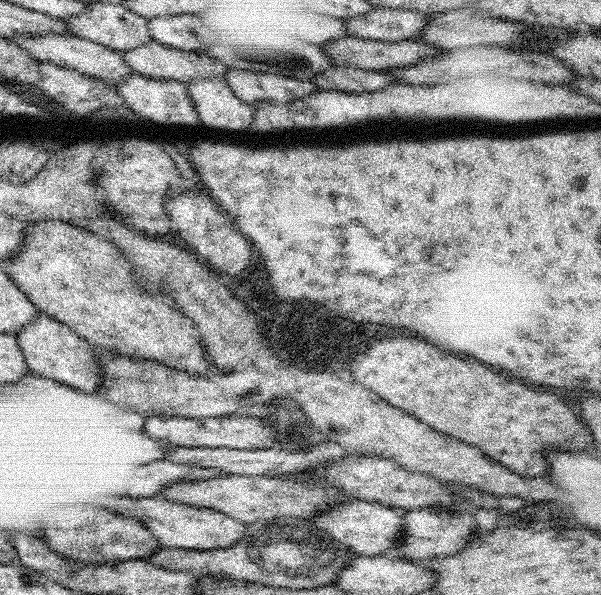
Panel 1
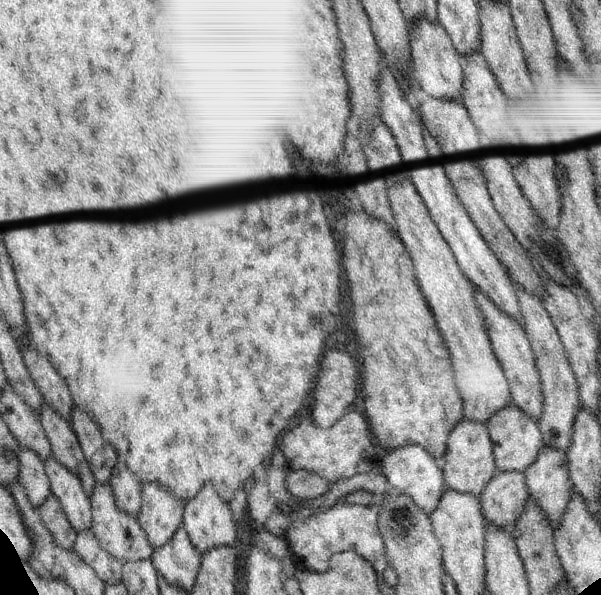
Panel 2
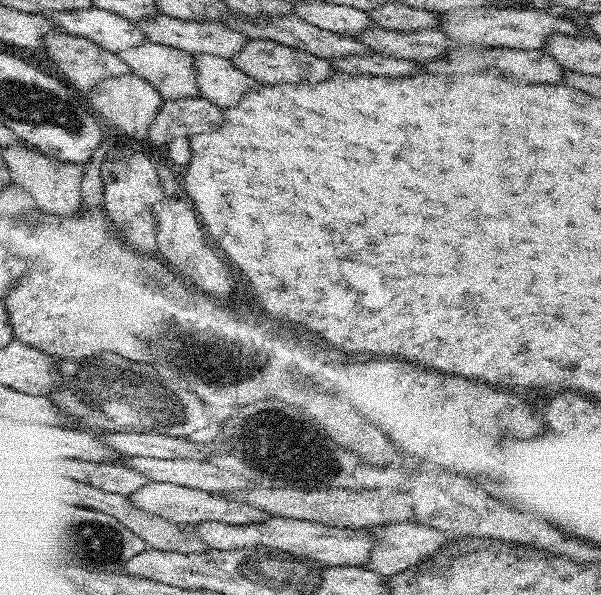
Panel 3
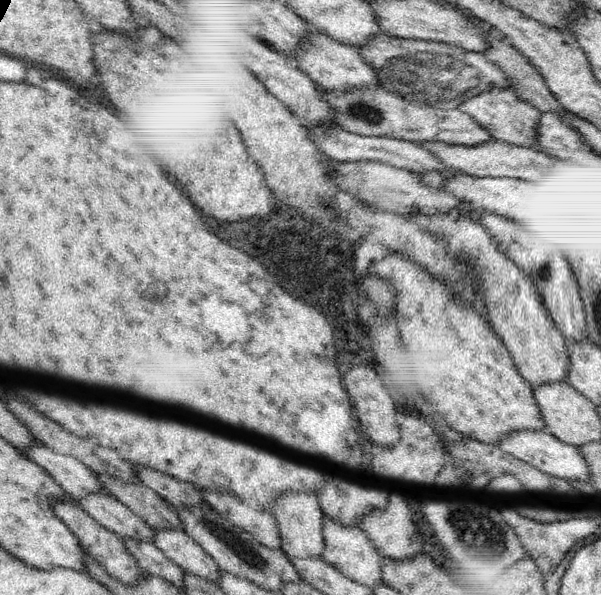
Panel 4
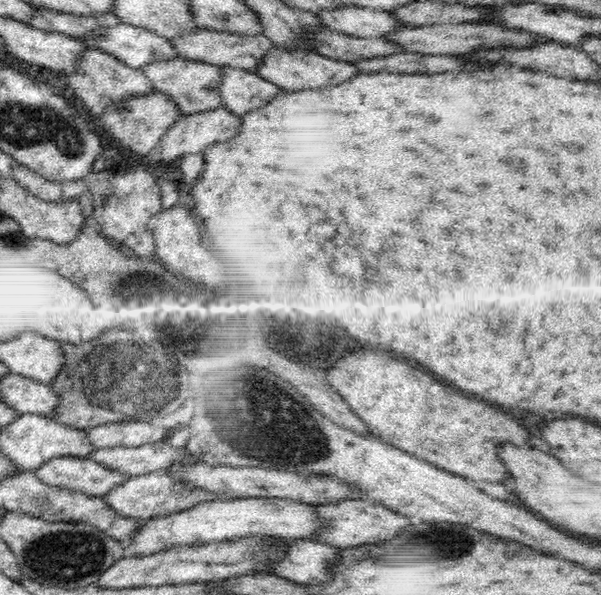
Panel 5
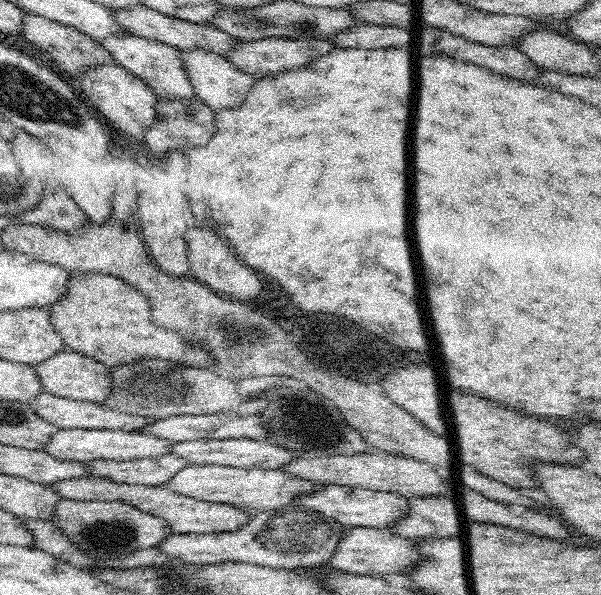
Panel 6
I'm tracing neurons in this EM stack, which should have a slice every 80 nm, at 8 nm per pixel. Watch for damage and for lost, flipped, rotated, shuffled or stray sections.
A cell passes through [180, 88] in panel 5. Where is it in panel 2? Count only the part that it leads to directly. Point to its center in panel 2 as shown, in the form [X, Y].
[178, 562]

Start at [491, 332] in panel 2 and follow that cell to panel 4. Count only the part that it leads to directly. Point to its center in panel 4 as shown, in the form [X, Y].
[553, 278]

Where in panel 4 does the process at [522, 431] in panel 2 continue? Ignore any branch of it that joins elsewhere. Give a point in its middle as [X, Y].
[594, 374]

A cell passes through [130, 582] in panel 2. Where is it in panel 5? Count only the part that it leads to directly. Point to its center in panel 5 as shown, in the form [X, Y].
[214, 11]

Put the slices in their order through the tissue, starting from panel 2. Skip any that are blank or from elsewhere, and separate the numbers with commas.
2, 4, 1, 6, 3, 5

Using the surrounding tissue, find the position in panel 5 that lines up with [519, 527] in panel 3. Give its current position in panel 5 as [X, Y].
[517, 525]

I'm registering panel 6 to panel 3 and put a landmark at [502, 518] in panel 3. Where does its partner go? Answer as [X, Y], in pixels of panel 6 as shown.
[496, 508]

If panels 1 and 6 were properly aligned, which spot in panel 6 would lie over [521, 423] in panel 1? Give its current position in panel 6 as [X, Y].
[523, 446]

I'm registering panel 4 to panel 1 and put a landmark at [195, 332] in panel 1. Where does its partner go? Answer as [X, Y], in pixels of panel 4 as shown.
[408, 332]

